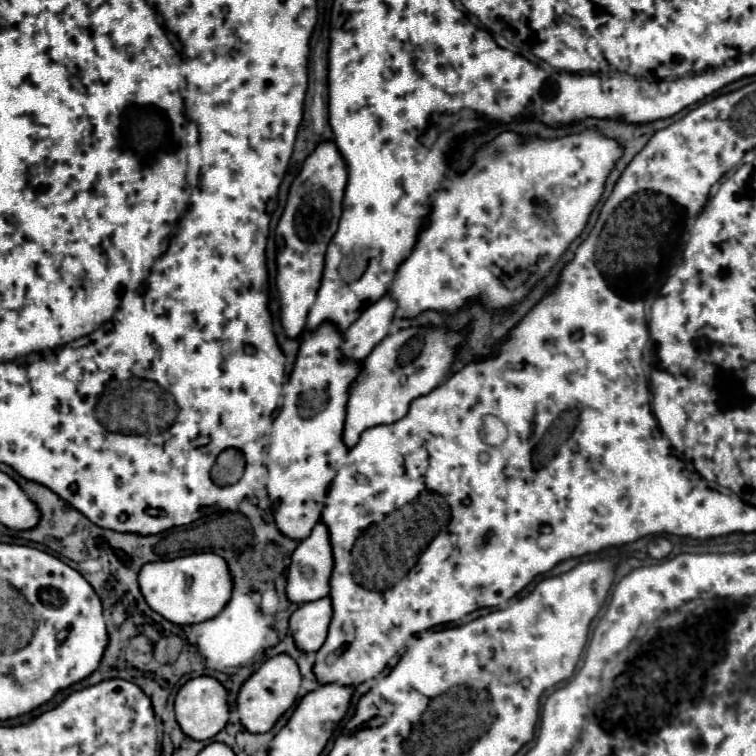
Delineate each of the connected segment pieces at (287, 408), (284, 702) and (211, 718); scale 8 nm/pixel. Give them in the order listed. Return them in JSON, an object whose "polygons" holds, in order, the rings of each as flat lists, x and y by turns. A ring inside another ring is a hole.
{"polygons":[[[321,323,313,335,305,335,305,339,301,339,301,347,285,387,283,405,273,421,267,463,267,493,273,503,273,515,279,531,295,541,303,541,311,535,311,529,321,519,329,483,333,481,337,469,347,463,349,455,349,449,341,439,345,425,345,399,349,399,349,383,353,383,353,375,357,375,357,367,361,367,361,363,341,363,341,355,337,355,337,351,341,351,341,335,343,333,337,331,333,323]],[[275,655,265,661,241,687,237,697,237,713,243,727,249,733,267,733,277,723,277,719,295,703,301,687,301,673,293,657]],[[197,677,189,679,175,697,175,717,183,733,197,741,213,739,229,721,229,705,227,705,227,689,213,677]]]}

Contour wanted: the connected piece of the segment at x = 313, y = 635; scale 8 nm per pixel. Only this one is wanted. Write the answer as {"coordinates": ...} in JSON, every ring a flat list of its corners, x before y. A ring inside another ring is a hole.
{"coordinates":[[323,597,311,603,303,603,289,619,289,631,297,647,305,653,315,653,327,639,327,627,331,623,331,599]]}

